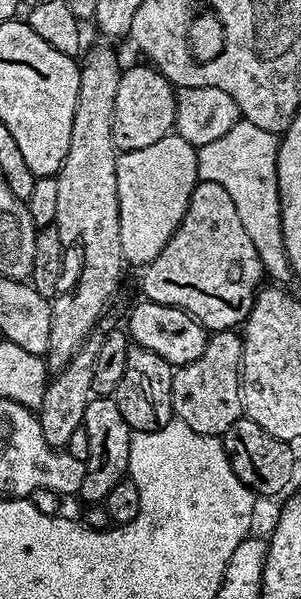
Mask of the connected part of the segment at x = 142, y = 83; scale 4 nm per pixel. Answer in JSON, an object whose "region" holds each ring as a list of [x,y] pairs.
{"region":[[[139,62],[133,68],[125,67],[118,82],[118,95],[114,98],[114,142],[120,152],[142,150],[163,136],[169,135],[176,126],[177,89],[158,69]]]}

